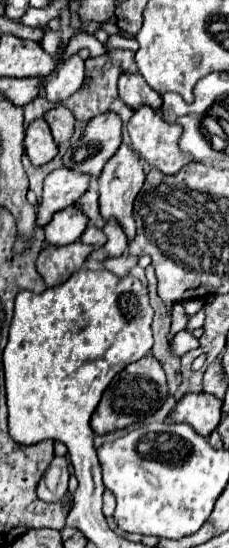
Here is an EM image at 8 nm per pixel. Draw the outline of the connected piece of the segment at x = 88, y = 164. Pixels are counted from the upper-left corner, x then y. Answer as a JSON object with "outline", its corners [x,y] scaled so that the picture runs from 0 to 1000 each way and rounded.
{"outline":[[[454,204],[410,212],[367,234],[358,248],[297,266],[271,285],[271,303],[428,325],[524,263],[533,219],[498,204]]]}

